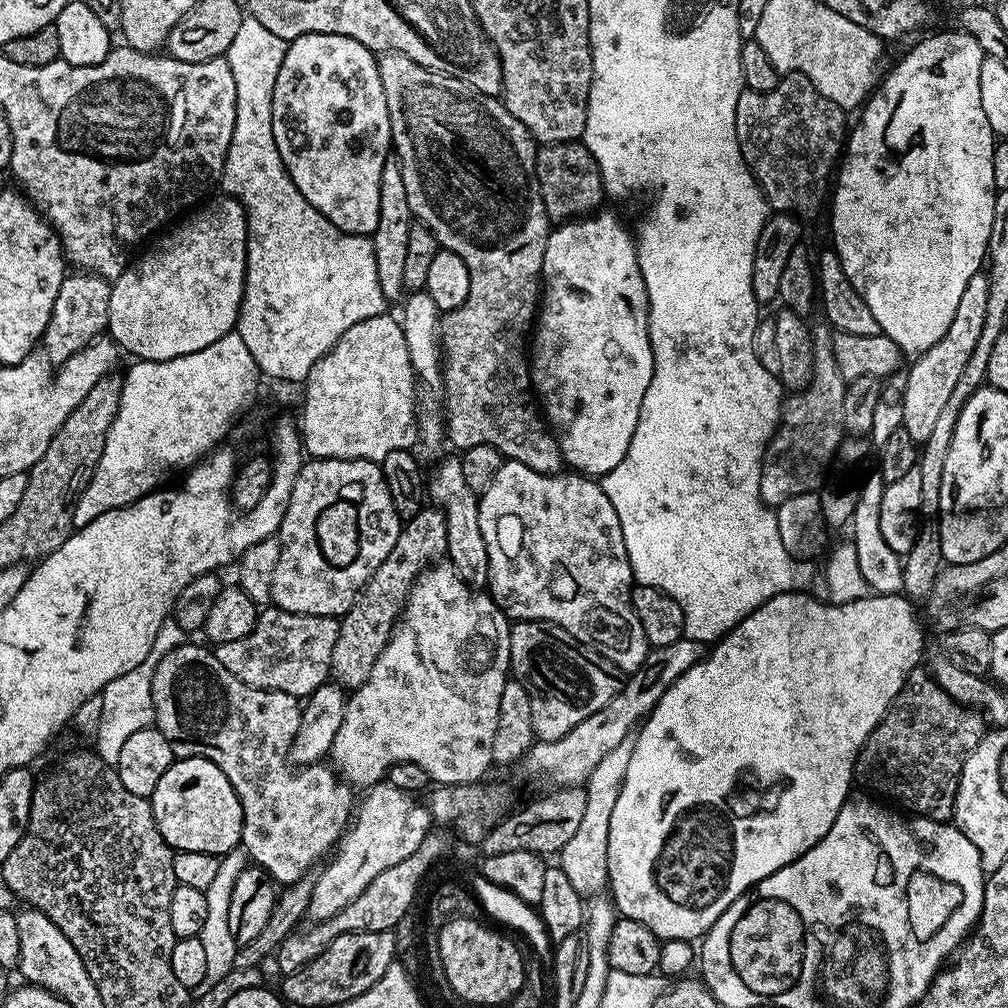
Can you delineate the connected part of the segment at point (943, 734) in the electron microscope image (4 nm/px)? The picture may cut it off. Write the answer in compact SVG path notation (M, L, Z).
M927 671L911 672L902 690L898 690L887 714L868 735L868 741L860 747L860 753L856 755L855 779L859 783L861 780L870 791L877 792L872 793L877 797L885 796L880 798L893 800L888 802L905 813L924 816L927 820L951 821L962 766L969 752L978 746L978 742L982 742L985 731L986 720L979 711L950 698L950 694L946 694L946 690L942 690L942 686L938 686L938 682Z

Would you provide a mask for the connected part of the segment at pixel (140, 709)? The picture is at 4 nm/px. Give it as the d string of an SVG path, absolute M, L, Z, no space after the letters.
M174 616L164 620L159 627L158 635L154 638L154 646L150 654L143 659L133 670L114 680L104 687L101 692L102 713L99 728L94 734L94 750L104 762L116 765L122 752L123 743L137 730L151 727L155 723L156 711L153 706L153 676L157 664L161 662L166 653L176 649L187 641L188 633L178 624Z

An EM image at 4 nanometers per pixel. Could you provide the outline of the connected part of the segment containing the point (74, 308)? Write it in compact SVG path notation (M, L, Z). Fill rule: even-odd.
M76 270L65 275L62 286L58 286L58 298L54 298L54 310L50 314L50 322L42 341L42 352L49 365L65 364L71 356L78 354L78 350L105 335L110 314L111 289L109 281L103 276L95 276L93 272Z

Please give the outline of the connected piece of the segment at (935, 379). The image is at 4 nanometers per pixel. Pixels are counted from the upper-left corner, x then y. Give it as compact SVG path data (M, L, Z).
M977 274L966 282L966 291L963 292L958 302L958 310L954 310L954 319L946 329L946 334L934 342L926 351L919 353L904 380L902 387L902 399L898 405L900 412L899 423L910 434L910 438L917 446L922 446L926 438L934 430L934 425L946 402L950 400L950 393L954 390L954 382L958 382L959 375L966 368L966 362L970 360L970 354L974 352L974 346L978 344L978 337L982 334L982 322L986 320L986 301L990 295L988 277Z

